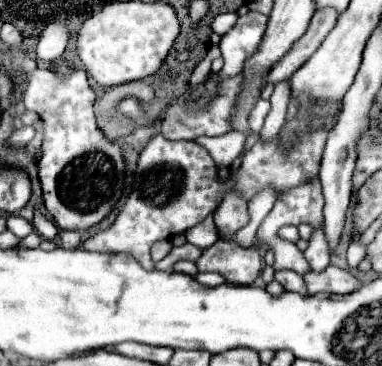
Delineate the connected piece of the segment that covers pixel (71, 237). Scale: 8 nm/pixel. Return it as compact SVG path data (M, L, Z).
M61 230L59 236L61 236L61 248L65 248L65 250L75 250L81 244L81 234L79 232Z

